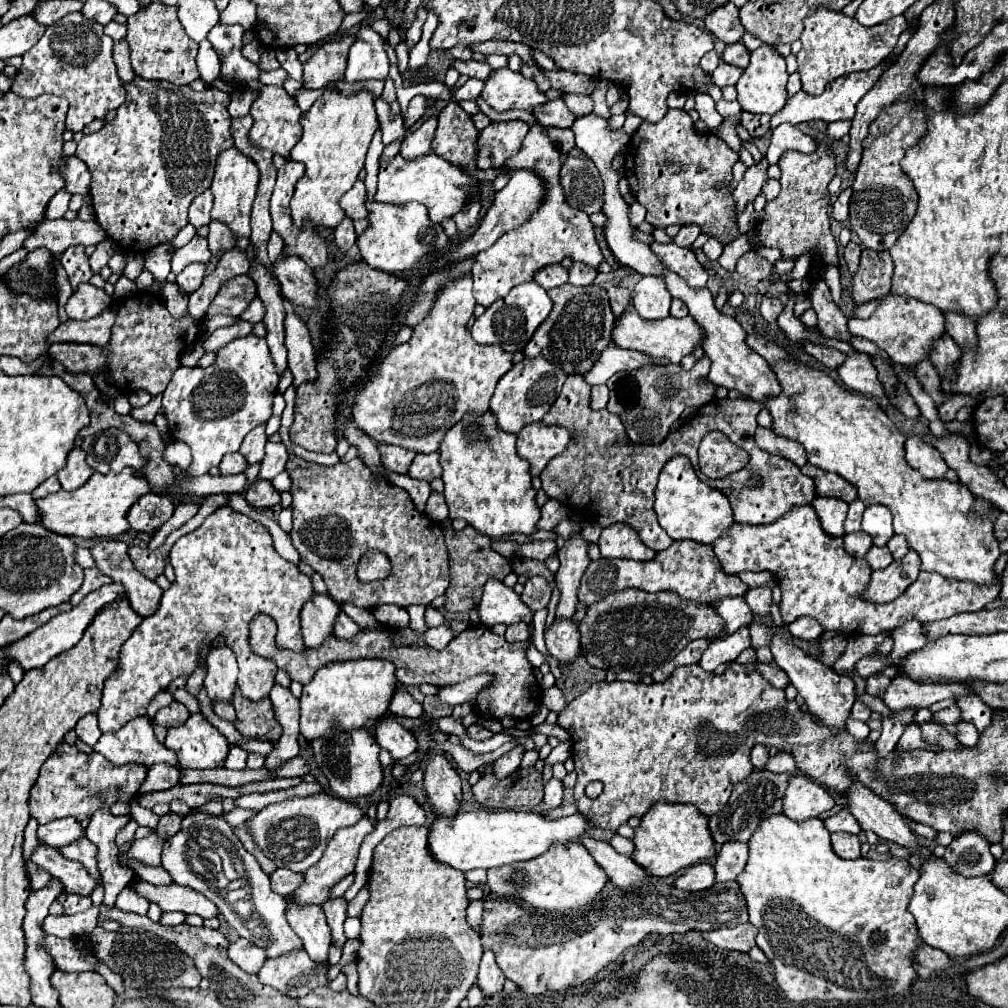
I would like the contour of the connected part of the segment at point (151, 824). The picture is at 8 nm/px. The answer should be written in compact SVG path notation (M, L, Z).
M137 796L129 802L129 806L131 806L131 818L133 818L139 826L147 826L147 828L151 828L151 830L157 828L159 816L155 816L153 810L143 810L143 808L139 806L139 802L137 802Z

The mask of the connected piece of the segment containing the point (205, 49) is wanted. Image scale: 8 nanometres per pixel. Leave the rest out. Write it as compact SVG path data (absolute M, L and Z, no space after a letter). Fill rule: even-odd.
M209 40L199 42L197 68L199 68L199 72L201 72L201 78L203 78L207 84L213 84L213 80L221 74L221 72L219 72L219 58L217 58L217 52L211 48Z

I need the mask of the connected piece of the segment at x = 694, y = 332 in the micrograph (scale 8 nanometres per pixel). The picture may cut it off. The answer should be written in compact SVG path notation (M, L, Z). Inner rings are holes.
M629 306L627 312L623 312L621 316L615 318L615 328L611 332L611 342L615 346L625 348L625 350L643 352L643 354L651 356L655 366L679 364L683 356L693 352L695 344L701 344L701 340L703 340L703 330L691 316L685 316L685 318L667 316L663 320L645 320L637 314L637 310L633 306Z

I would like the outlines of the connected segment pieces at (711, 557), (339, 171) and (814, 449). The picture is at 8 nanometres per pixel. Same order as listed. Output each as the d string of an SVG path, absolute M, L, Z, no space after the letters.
M675 540L667 550L657 552L657 556L649 562L617 558L601 558L597 562L591 562L581 578L577 600L585 606L591 606L599 598L625 588L639 588L645 592L673 590L685 600L695 600L703 604L713 604L715 600L725 596L743 596L749 590L747 584L743 584L737 576L727 576L723 572L711 544L695 544L695 540Z
M325 88L309 112L303 114L303 136L289 156L295 162L303 162L307 168L305 176L297 182L291 200L291 216L299 228L303 226L303 220L309 220L315 226L334 229L344 219L345 212L337 200L355 184L357 174L363 168L367 146L379 128L373 102L375 96L369 90L343 94L335 88Z
M797 358L777 360L769 364L775 372L781 394L767 398L765 408L769 410L773 418L771 430L777 436L795 440L803 444L807 458L813 466L835 472L847 482L851 482L857 488L859 500L867 506L871 504L883 504L893 514L893 530L895 534L903 534L909 542L909 546L919 554L921 558L921 570L939 572L941 576L955 578L955 580L971 580L977 584L993 584L999 580L999 576L993 574L993 564L999 558L999 542L993 536L993 522L985 518L977 518L971 514L973 506L973 494L967 486L961 486L957 482L949 480L927 480L919 476L907 462L905 462L905 436L897 430L897 426L889 420L889 416L881 410L881 406L875 402L875 398L867 398L861 394L853 394L845 388L839 388L839 384L825 372L809 368Z

